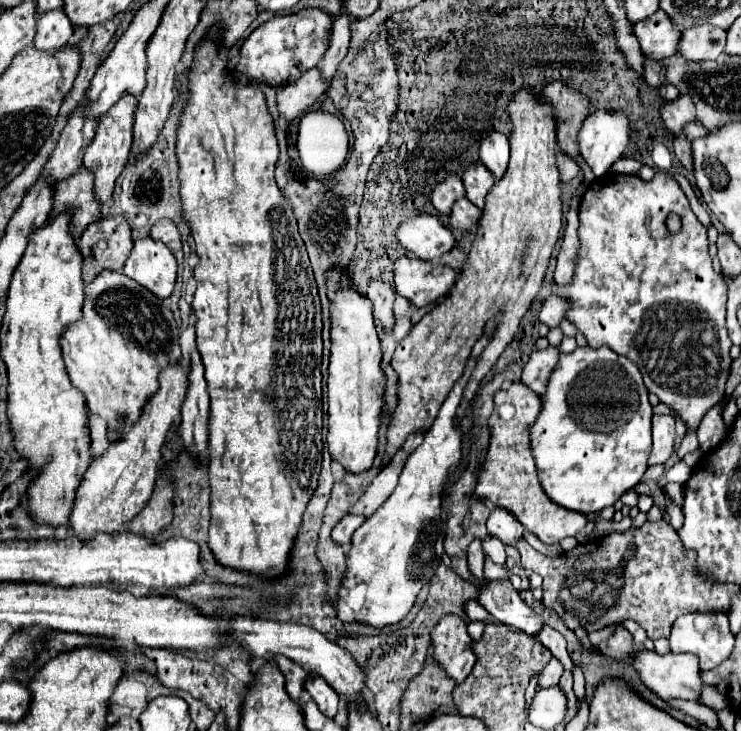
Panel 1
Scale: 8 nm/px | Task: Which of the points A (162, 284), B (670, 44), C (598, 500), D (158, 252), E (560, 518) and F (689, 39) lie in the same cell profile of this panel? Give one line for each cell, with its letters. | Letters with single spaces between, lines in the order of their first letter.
A D
B
C
E
F

